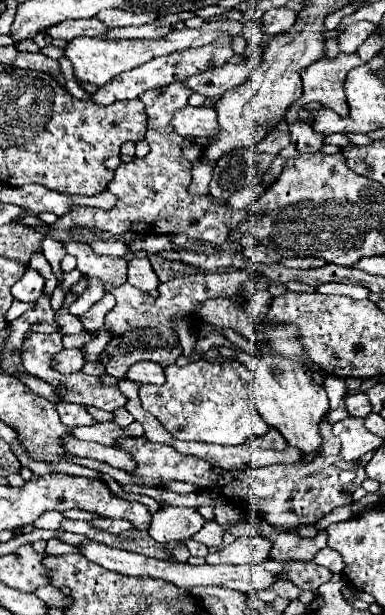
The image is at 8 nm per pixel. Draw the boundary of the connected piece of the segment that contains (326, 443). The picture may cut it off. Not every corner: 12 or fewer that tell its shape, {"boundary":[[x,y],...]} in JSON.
{"boundary":[[323,418],[323,456],[337,456],[341,442]]}

